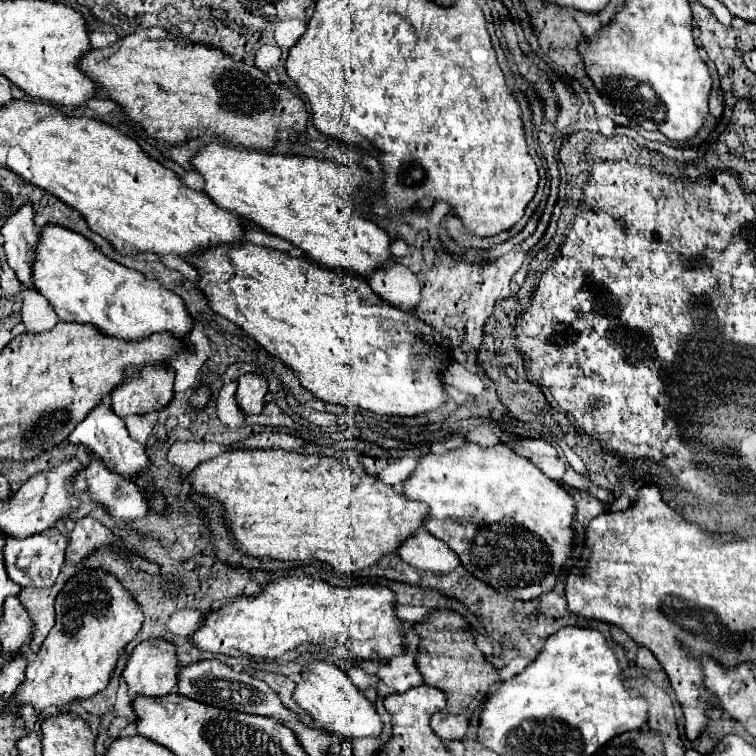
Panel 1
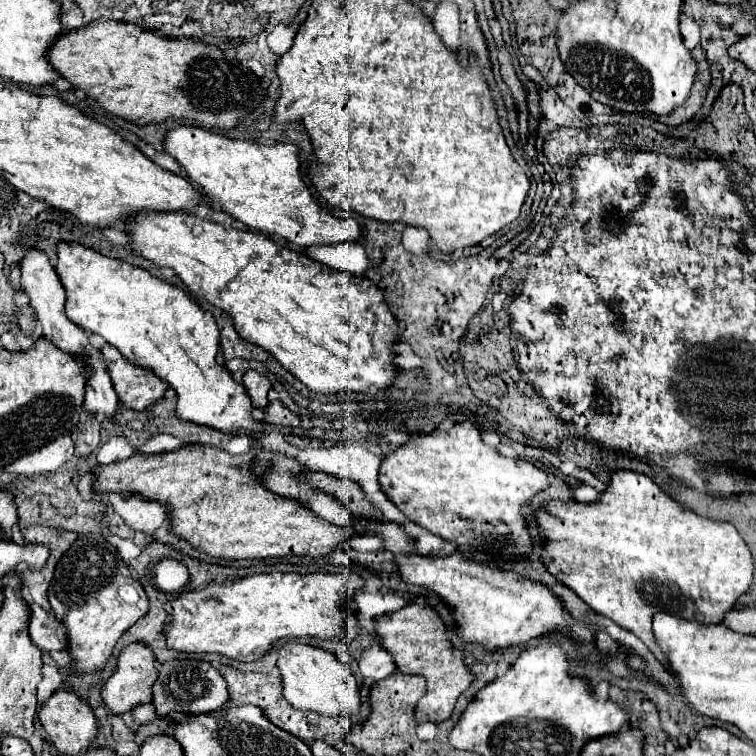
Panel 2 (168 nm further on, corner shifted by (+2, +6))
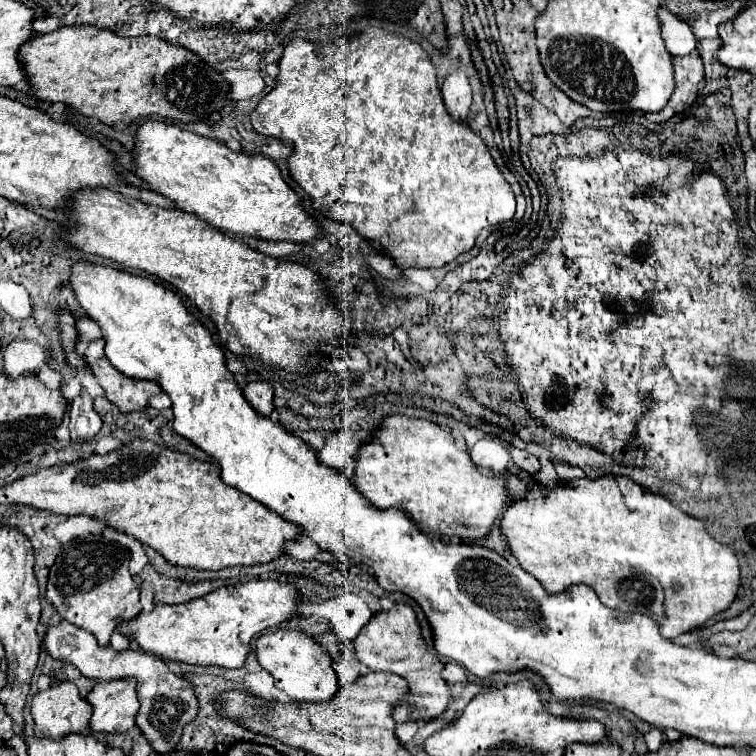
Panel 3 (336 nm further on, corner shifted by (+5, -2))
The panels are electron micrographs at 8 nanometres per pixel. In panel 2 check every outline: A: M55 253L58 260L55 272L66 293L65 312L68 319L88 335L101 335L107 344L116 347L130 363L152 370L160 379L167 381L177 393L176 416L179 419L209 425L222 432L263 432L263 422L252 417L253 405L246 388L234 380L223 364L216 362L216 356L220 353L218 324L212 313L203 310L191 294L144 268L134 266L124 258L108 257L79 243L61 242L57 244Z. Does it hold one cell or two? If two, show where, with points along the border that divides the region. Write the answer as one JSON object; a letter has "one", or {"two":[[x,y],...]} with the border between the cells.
{"A":"one"}

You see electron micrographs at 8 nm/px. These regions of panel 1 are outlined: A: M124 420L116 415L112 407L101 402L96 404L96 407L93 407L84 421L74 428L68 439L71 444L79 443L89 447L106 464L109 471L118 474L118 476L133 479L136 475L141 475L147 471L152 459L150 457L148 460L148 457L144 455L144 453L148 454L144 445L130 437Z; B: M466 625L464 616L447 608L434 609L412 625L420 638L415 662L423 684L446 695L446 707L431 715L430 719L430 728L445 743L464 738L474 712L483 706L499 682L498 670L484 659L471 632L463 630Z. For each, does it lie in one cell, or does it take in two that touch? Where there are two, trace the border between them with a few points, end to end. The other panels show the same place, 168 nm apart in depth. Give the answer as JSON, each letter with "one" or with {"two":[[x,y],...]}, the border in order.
{"A":"one","B":"one"}

